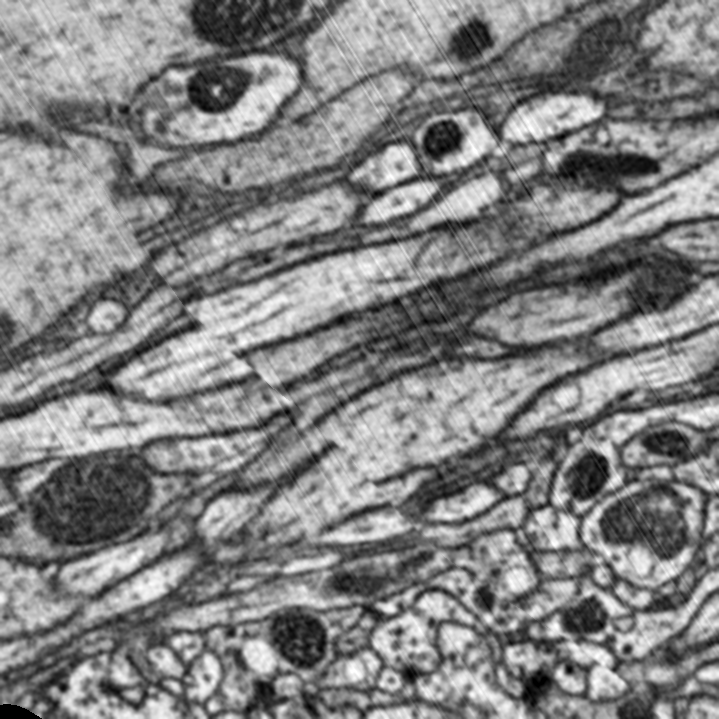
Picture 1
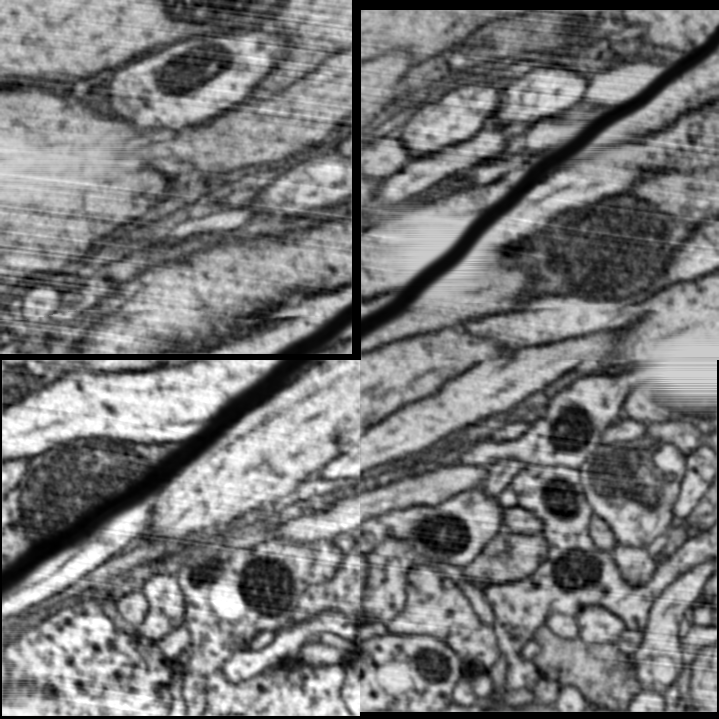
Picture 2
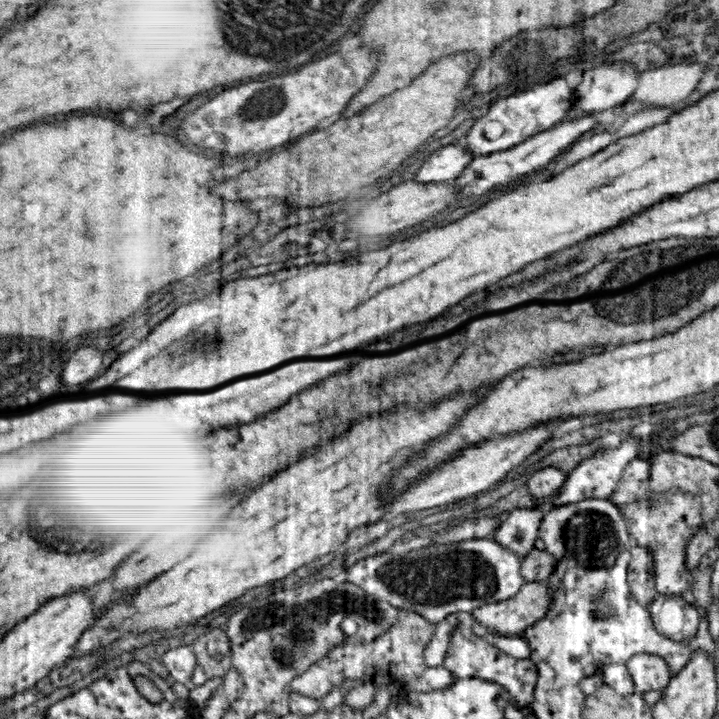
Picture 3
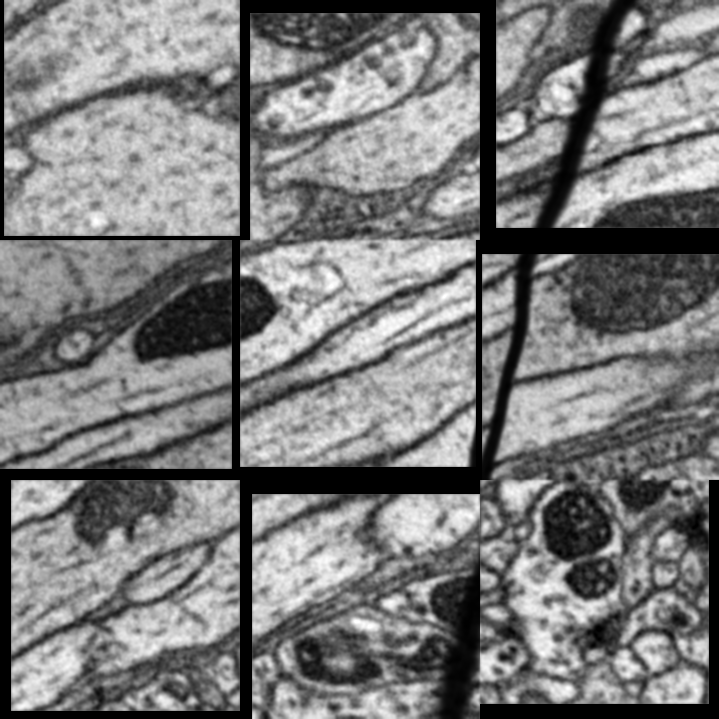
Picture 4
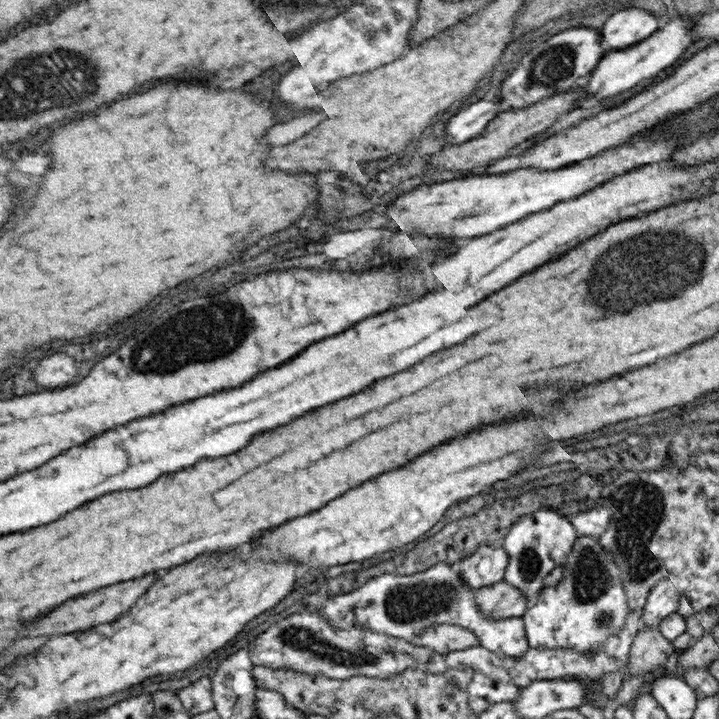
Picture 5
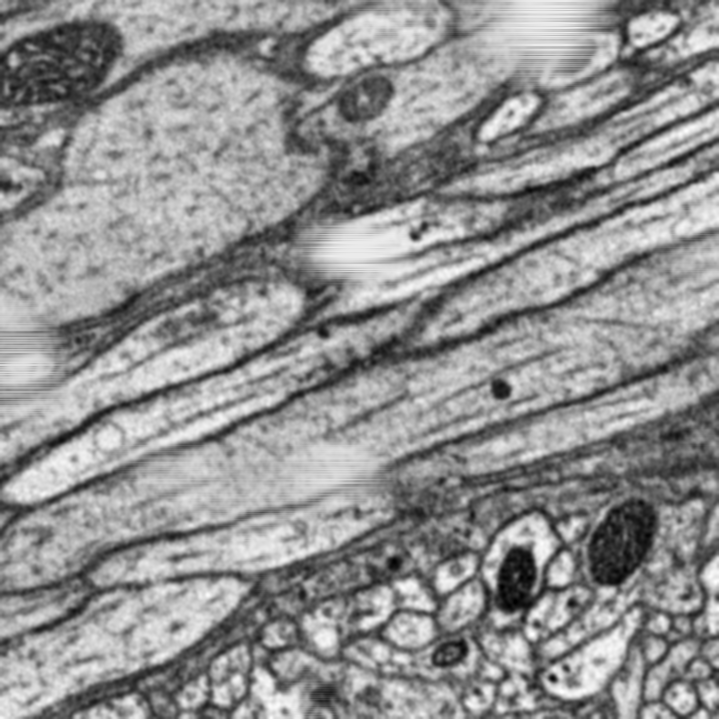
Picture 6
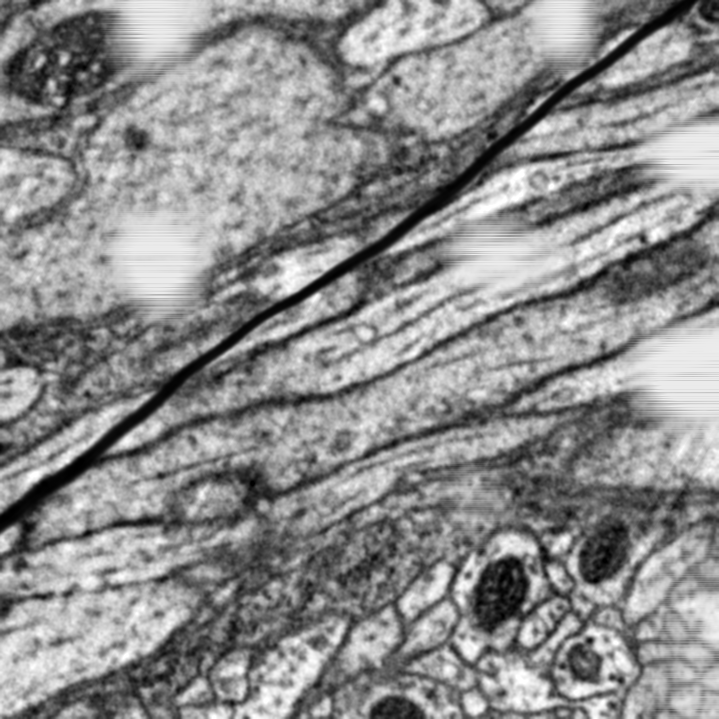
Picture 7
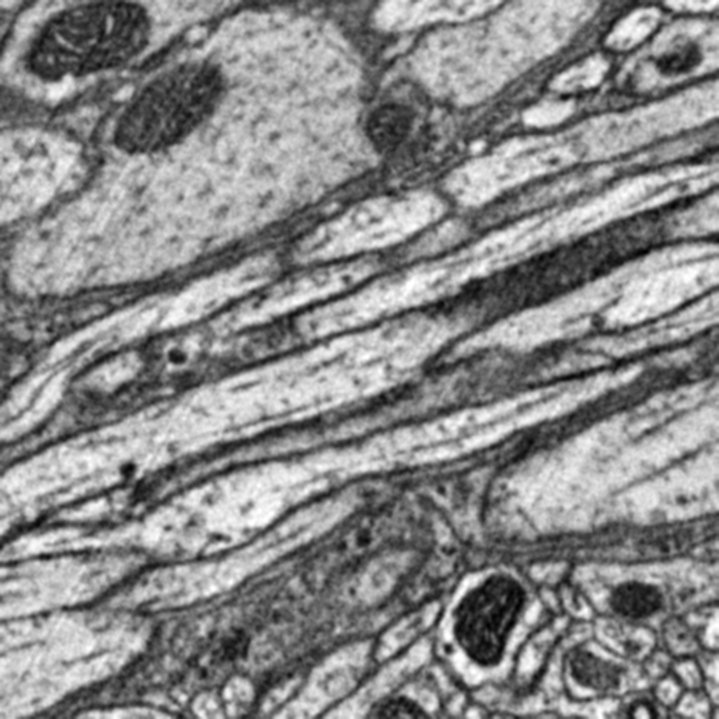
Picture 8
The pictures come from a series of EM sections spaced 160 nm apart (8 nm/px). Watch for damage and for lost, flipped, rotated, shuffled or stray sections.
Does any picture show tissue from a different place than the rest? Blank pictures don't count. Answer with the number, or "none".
none

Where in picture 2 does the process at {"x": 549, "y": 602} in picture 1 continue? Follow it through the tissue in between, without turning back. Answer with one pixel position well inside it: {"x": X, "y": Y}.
{"x": 510, "y": 556}

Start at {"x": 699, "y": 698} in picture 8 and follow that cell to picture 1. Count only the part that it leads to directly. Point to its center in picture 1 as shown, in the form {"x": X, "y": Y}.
{"x": 605, "y": 681}

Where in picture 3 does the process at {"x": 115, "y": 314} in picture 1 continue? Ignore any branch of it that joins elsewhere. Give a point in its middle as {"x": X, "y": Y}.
{"x": 87, "y": 362}

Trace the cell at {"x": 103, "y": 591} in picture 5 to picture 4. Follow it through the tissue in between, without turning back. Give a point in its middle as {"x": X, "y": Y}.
{"x": 162, "y": 579}

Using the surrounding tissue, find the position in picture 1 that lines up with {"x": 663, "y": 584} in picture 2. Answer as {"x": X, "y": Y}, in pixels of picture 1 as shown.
{"x": 664, "y": 634}

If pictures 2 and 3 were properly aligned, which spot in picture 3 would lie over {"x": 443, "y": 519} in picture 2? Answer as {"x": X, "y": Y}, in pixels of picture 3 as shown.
{"x": 484, "y": 563}

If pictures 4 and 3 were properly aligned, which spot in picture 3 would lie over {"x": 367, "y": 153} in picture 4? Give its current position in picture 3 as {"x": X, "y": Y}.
{"x": 337, "y": 151}

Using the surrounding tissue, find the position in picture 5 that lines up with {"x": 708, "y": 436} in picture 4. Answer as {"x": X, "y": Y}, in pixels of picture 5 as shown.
{"x": 697, "y": 429}

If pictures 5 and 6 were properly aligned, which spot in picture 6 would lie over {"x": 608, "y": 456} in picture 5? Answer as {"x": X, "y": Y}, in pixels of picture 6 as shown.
{"x": 615, "y": 466}

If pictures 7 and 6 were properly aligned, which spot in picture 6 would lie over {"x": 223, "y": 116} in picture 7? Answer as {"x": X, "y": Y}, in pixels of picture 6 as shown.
{"x": 219, "y": 110}

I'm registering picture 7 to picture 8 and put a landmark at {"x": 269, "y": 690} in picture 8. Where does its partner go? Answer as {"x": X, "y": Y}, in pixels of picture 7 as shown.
{"x": 265, "y": 685}

